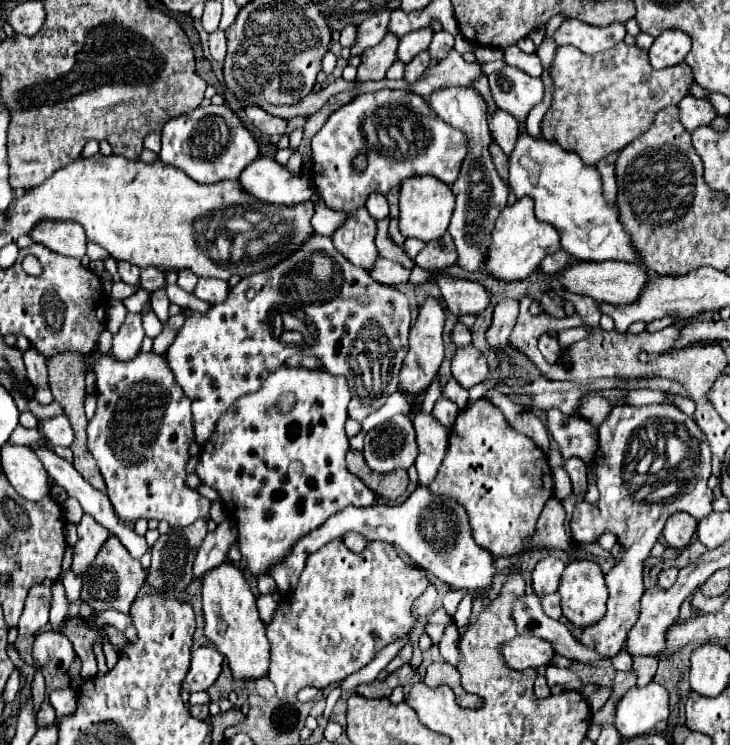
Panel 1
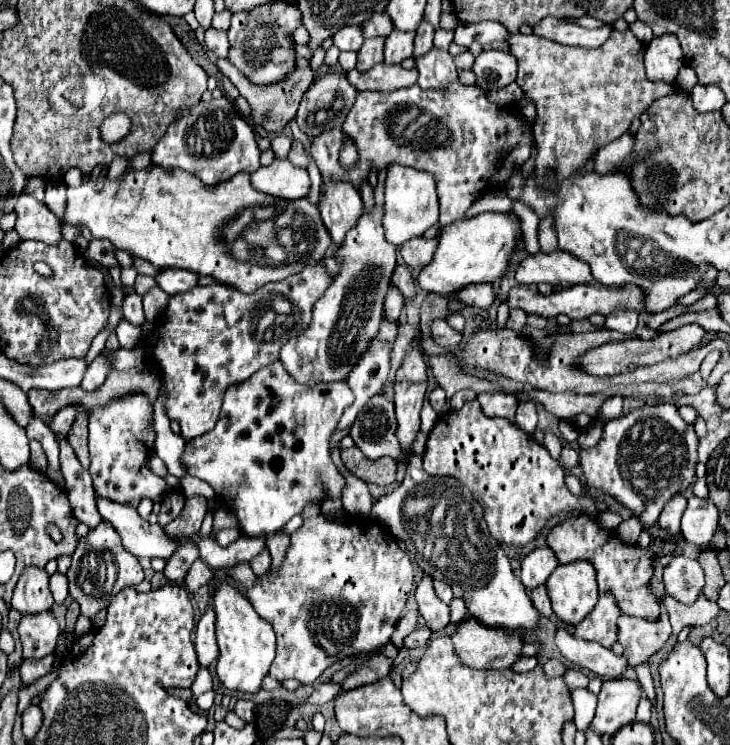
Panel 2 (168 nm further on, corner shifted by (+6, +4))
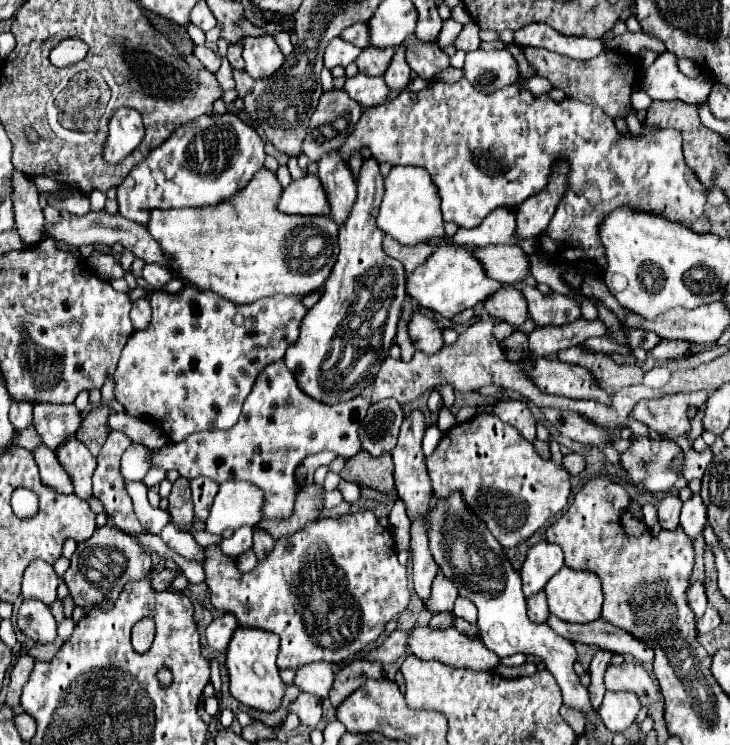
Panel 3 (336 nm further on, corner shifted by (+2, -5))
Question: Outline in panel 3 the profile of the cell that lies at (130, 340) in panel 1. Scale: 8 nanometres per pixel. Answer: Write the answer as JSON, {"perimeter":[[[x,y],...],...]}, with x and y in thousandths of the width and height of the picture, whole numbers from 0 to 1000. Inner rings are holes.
{"perimeter":[[[193,400],[193,403],[182,405],[182,413],[179,413],[179,432],[182,432],[182,440],[185,440],[185,443],[201,440],[201,438],[204,438],[204,430],[207,430],[204,403],[201,403],[201,400]]]}

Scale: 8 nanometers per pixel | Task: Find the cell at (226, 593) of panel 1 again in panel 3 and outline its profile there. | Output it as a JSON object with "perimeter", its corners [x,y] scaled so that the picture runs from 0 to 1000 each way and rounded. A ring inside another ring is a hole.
{"perimeter":[[[327,840],[319,848],[319,856],[311,867],[308,897],[314,905],[314,929],[322,940],[327,940],[341,950],[352,950],[363,956],[371,956],[382,948],[390,918],[377,894],[379,875],[382,875],[382,856],[374,848],[344,843],[344,840]]]}

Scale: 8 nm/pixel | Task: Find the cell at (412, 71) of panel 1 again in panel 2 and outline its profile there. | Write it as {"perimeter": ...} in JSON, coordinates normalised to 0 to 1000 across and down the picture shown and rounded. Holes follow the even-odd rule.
{"perimeter":[[[577,26],[571,42],[568,42],[568,71],[566,77],[574,77],[579,71],[585,71],[593,63],[593,36],[588,36],[588,31],[582,31],[582,26]]]}

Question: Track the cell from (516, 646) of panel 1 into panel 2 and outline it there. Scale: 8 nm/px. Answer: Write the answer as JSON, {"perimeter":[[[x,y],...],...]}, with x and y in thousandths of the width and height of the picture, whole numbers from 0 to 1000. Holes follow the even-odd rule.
{"perimeter":[[[648,828],[626,836],[626,844],[618,850],[618,860],[623,868],[623,879],[640,895],[651,898],[695,898],[700,890],[711,885],[711,874],[716,868],[716,858],[708,850],[695,850],[686,844],[659,842],[659,836]]]}

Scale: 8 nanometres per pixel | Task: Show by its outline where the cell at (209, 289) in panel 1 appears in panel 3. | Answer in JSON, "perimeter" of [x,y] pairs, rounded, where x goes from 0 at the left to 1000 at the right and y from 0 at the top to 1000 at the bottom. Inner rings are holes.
{"perimeter":[[[201,354],[201,357],[196,360],[196,373],[199,373],[199,379],[201,379],[204,384],[221,387],[223,381],[229,381],[229,379],[237,376],[237,368],[229,365],[229,362],[226,362],[223,357],[218,357],[218,354]]]}

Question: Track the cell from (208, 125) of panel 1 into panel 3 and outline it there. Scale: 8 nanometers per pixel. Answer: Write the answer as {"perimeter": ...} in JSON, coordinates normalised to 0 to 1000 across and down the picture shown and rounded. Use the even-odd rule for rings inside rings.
{"perimeter":[[[281,153],[256,166],[251,183],[245,174],[212,199],[188,226],[177,231],[160,252],[163,287],[174,295],[201,301],[207,279],[284,277],[316,266],[360,226],[363,201],[355,180],[325,153]]]}

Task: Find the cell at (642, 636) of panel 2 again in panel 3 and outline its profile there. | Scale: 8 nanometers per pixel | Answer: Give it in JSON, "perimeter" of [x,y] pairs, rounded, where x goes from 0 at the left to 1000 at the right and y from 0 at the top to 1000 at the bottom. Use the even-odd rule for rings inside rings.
{"perimeter":[[[755,824],[749,838],[766,854],[782,862],[837,870],[840,875],[848,875],[848,878],[864,878],[875,889],[895,889],[895,881],[897,881],[895,870],[889,870],[881,859],[862,854],[862,848],[842,843],[840,838],[829,838],[826,832],[812,832],[807,838],[774,838],[771,832],[763,832],[763,827]]]}

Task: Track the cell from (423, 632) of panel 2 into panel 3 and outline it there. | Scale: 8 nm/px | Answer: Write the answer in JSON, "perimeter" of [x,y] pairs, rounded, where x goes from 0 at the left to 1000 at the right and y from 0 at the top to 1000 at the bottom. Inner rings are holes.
{"perimeter":[[[610,821],[593,824],[593,830],[588,832],[588,840],[590,840],[590,843],[599,843],[599,846],[618,843],[618,840],[621,840],[621,835],[618,835],[618,824],[610,824]]]}

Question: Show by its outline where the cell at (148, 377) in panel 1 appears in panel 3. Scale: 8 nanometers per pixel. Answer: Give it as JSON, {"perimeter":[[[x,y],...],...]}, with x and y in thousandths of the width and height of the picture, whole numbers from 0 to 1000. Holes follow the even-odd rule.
{"perimeter":[[[149,580],[147,593],[138,601],[138,609],[133,612],[133,628],[127,636],[127,663],[133,671],[138,671],[138,677],[144,679],[147,690],[155,695],[158,706],[177,714],[177,718],[189,719],[199,717],[193,703],[182,689],[182,677],[179,677],[179,666],[174,663],[166,631],[163,631],[163,617],[168,612],[168,607],[179,599],[179,588],[171,580]]]}

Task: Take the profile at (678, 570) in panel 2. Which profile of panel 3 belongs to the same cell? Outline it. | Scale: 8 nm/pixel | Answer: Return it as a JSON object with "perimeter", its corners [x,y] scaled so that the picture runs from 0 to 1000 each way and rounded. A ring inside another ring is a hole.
{"perimeter":[[[947,781],[941,789],[941,811],[952,821],[952,827],[963,827],[968,816],[968,800],[966,800],[966,787],[960,781]]]}

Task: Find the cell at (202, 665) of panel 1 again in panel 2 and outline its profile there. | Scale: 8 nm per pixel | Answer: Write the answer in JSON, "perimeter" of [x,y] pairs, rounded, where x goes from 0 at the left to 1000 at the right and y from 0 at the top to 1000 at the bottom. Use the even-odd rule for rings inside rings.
{"perimeter":[[[284,817],[267,842],[267,871],[275,895],[284,895],[300,879],[295,860],[295,826],[292,817]]]}

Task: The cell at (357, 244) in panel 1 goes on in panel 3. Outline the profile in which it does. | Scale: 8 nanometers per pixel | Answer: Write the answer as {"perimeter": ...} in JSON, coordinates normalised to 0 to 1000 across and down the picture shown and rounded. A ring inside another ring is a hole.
{"perimeter":[[[456,204],[445,207],[434,217],[434,234],[437,234],[442,255],[448,260],[451,277],[453,277],[451,293],[459,301],[470,303],[489,268],[486,239],[484,239],[478,223],[467,220],[467,215],[462,215],[462,209],[456,209]]]}

